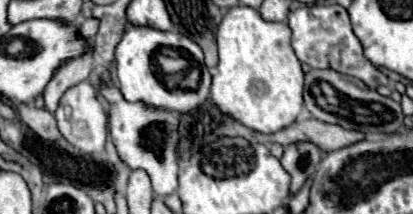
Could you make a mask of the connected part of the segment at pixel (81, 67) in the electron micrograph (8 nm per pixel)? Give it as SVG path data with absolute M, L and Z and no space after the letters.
M92 50L84 52L82 56L76 56L76 58L70 58L70 60L64 60L54 76L50 78L48 86L44 88L44 100L46 100L46 108L50 112L56 110L56 104L60 100L60 96L64 94L64 88L70 88L72 84L78 84L80 80L88 80L88 74L92 70L92 64L94 64L94 58L92 58Z

